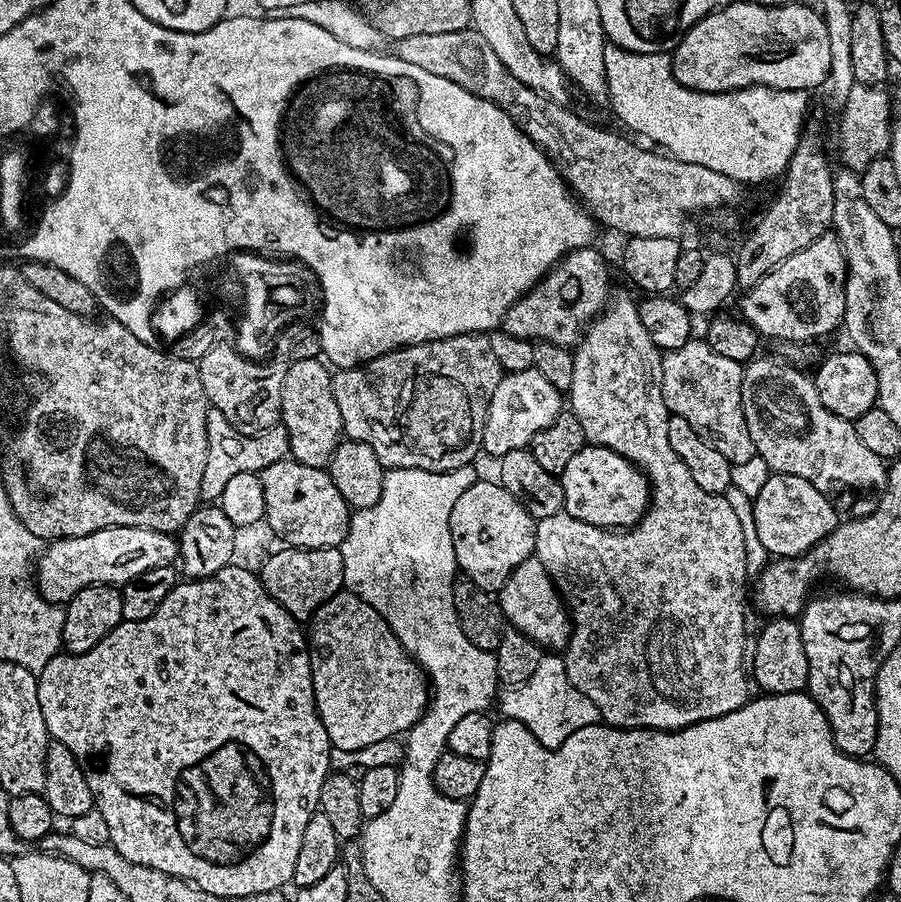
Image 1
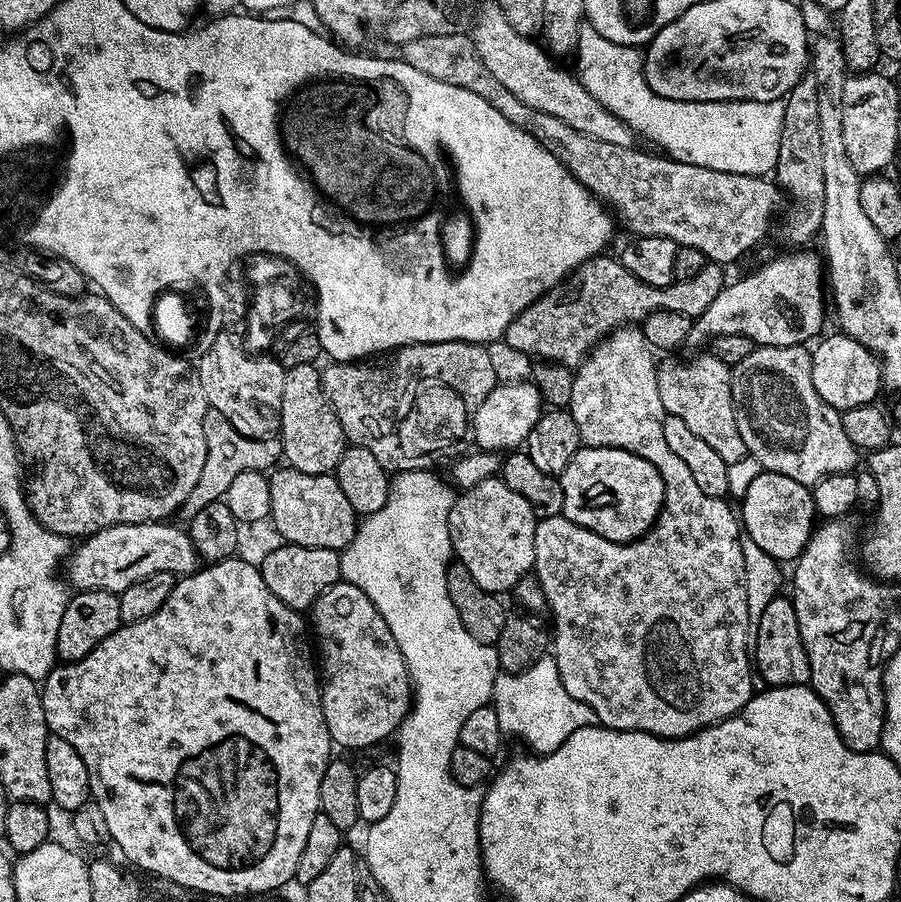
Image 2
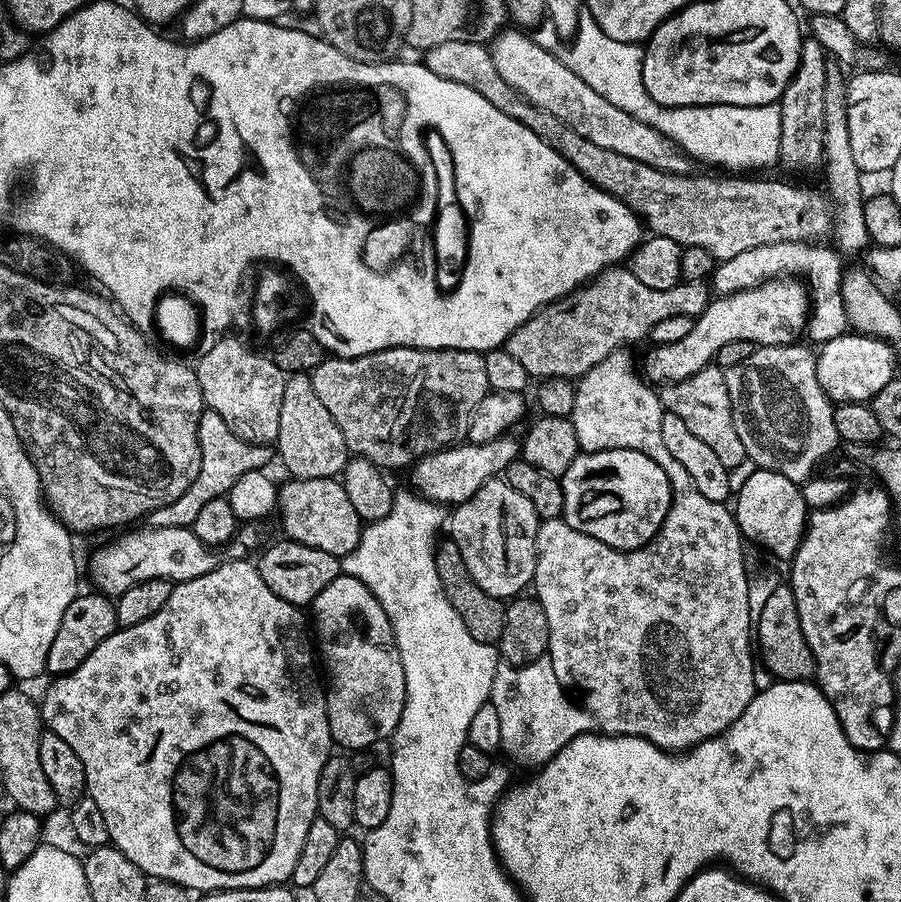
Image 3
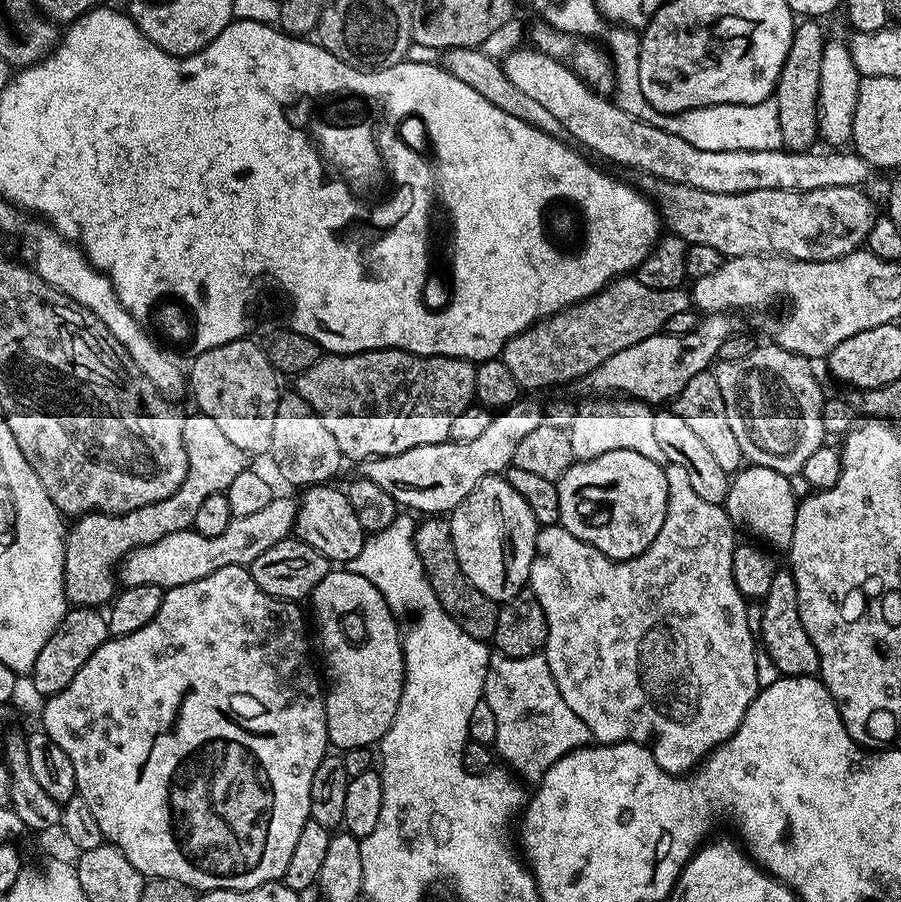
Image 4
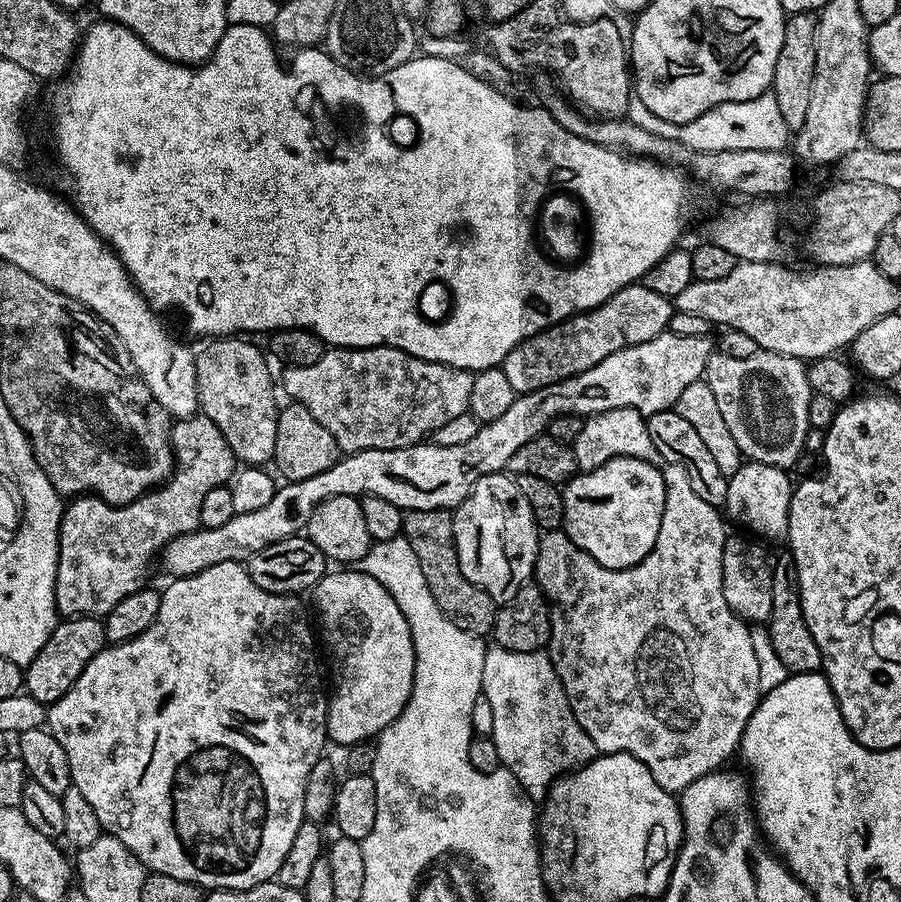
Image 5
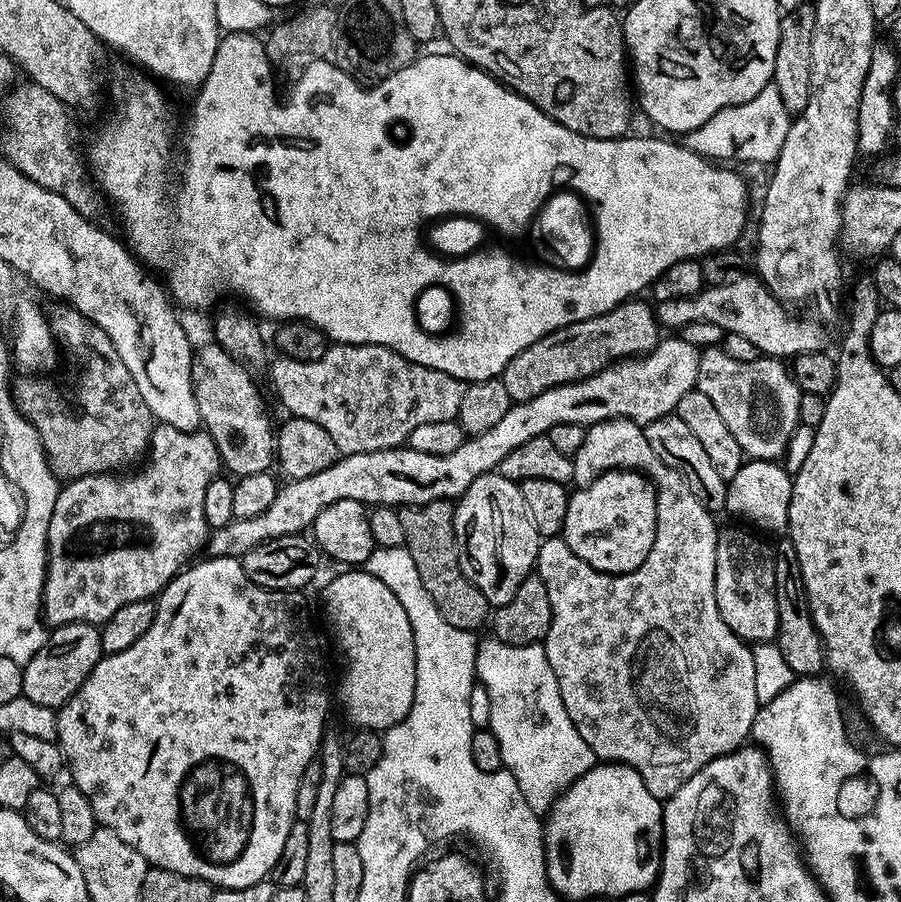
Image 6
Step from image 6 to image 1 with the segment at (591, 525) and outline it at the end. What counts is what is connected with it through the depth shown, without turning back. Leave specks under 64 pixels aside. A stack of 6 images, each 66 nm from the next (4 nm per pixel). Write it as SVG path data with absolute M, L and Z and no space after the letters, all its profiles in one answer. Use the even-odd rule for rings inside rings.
M586 446L582 450L578 450L578 454L574 454L574 458L570 458L570 462L566 462L559 477L564 495L563 511L569 512L582 522L593 524L599 528L616 530L621 526L631 526L644 517L644 511L650 503L648 477L632 461L609 448Z

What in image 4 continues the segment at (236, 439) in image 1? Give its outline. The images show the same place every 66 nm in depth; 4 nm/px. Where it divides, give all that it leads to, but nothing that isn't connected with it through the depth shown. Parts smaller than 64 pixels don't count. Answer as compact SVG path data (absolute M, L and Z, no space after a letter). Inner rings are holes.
M199 410L193 413L193 416L185 415L182 428L188 459L186 478L180 483L180 488L170 494L170 498L162 498L162 502L154 502L126 514L87 512L85 516L71 521L65 538L65 590L69 605L107 605L118 591L118 569L124 557L138 546L158 542L158 538L166 534L189 531L202 501L210 498L210 494L227 493L230 482L249 467L249 453L234 446L214 418Z

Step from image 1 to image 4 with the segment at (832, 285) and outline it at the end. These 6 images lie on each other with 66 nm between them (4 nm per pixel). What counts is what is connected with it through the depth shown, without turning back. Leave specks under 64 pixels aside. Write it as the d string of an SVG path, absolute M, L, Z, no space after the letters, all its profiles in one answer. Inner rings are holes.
M714 312L705 315L697 328L690 330L690 334L681 336L657 334L642 342L634 342L634 346L626 346L626 350L618 350L618 354L606 358L606 362L602 362L602 366L589 372L587 376L583 377L582 385L584 384L586 391L592 392L588 394L596 398L608 398L613 394L619 394L624 398L643 400L649 406L663 405L660 404L663 400L671 402L684 389L686 382L690 382L690 378L694 378L694 374L702 374L713 367L714 361L719 357L722 342L726 342L726 338L734 335L732 320L733 317L727 312Z

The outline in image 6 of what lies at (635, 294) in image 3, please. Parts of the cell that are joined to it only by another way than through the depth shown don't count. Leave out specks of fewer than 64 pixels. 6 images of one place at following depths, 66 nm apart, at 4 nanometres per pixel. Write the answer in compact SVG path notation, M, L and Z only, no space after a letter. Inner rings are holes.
M629 298L606 314L567 324L538 338L534 346L526 346L522 354L515 356L504 367L502 379L506 394L510 394L513 402L529 400L542 394L542 390L593 376L613 362L653 352L662 339L662 325L656 318L653 305L645 300Z

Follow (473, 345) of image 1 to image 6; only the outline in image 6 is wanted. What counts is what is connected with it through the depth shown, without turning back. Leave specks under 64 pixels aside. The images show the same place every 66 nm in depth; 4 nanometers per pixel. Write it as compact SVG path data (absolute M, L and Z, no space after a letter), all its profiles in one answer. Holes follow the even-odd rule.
M333 343L326 354L318 358L318 362L298 362L294 358L280 356L271 361L271 368L272 388L288 414L318 422L318 426L322 426L322 430L334 438L337 450L346 456L373 452L379 448L399 448L407 441L414 426L422 426L422 422L457 419L466 387L465 381L442 370L410 362L402 354L381 344Z

